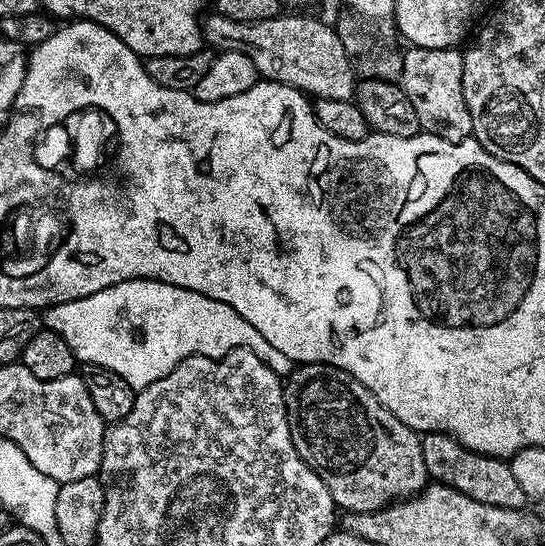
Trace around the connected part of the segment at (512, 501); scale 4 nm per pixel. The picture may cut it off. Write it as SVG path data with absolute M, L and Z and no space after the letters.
M440 431L423 434L421 440L426 473L433 482L448 485L484 505L496 505L500 509L513 511L523 510L527 506L528 500L524 489L520 489L520 484L517 483L507 460L469 451L457 439Z

